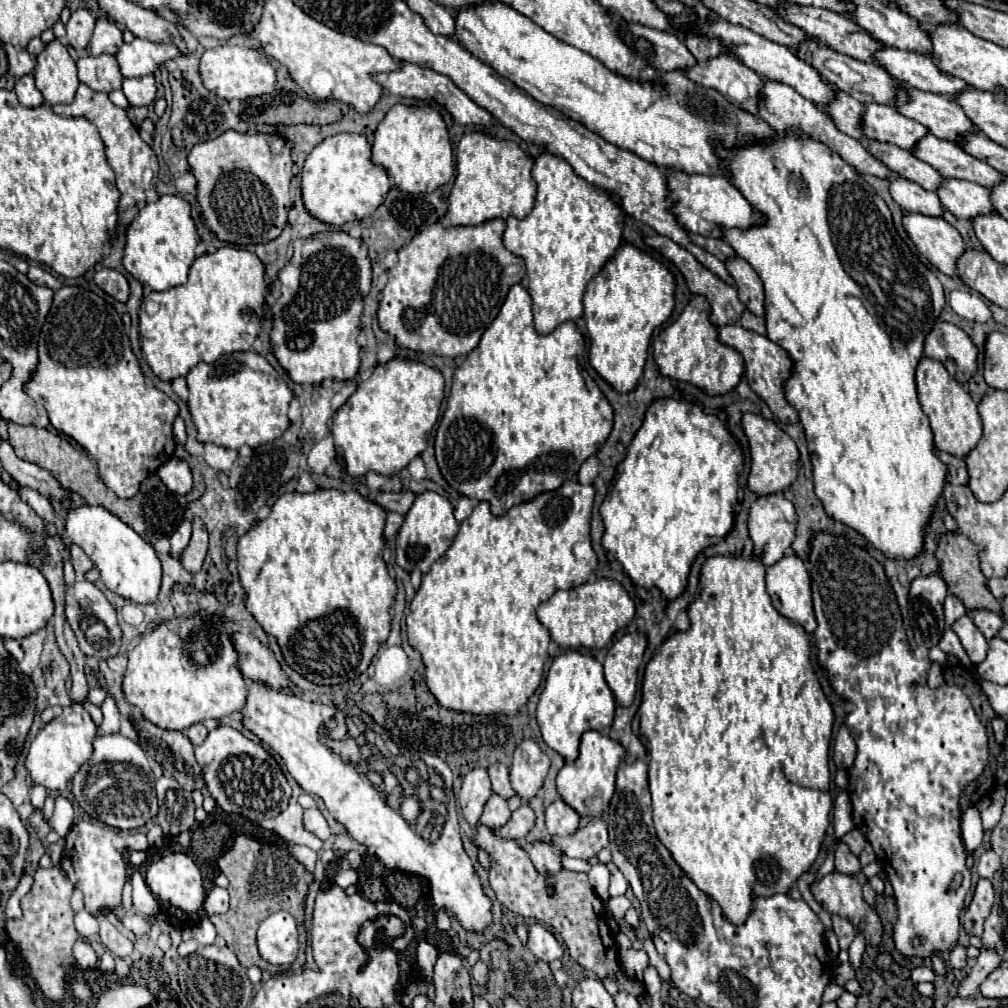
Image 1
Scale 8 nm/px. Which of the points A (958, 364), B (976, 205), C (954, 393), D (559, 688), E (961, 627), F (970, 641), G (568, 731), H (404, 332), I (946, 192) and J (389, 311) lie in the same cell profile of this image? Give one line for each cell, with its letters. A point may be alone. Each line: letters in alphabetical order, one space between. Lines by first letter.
A
B I
C
D G
E F
H J

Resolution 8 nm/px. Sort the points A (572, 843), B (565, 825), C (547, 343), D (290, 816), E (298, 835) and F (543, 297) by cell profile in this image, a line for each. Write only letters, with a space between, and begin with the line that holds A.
A
B
C
D E
F

